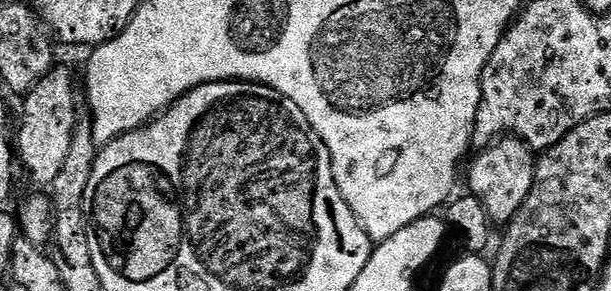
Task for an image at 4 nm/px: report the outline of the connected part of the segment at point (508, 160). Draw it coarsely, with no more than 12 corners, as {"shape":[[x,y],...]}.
{"shape":[[506,136],[469,170],[468,193],[494,224],[519,212],[535,176],[535,154]]}

